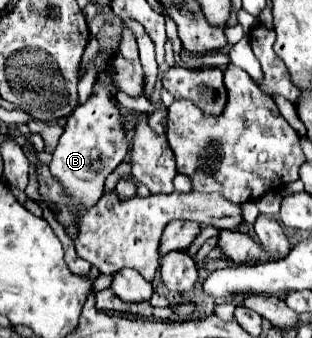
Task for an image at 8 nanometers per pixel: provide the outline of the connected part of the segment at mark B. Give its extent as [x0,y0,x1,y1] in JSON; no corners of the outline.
[49,56,131,206]

